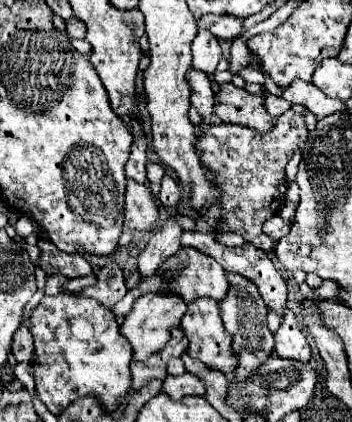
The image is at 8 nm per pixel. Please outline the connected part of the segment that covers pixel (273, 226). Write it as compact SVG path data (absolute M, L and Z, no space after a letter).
M273 216L269 218L269 222L265 222L265 234L273 236L273 238L283 238L285 234L289 234L289 228L291 224L287 220L283 220L281 216Z

